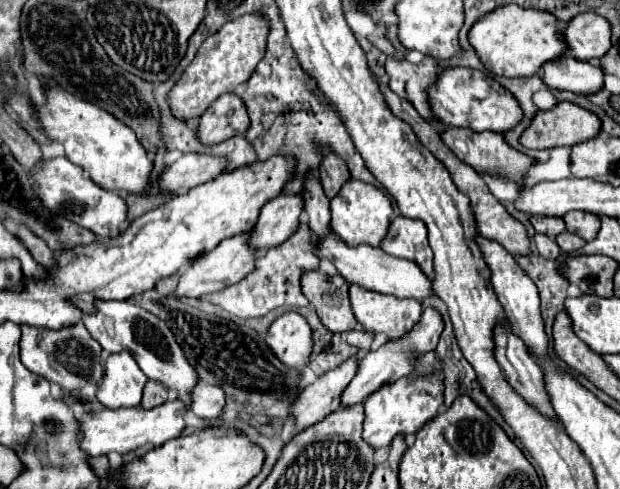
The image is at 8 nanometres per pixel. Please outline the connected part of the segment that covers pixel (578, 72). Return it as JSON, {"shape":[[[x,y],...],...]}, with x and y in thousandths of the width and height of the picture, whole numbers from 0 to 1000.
{"shape":[[[913,106],[877,131],[877,168],[894,184],[919,184],[929,192],[958,192],[974,180],[974,143],[961,127],[932,123]]]}

